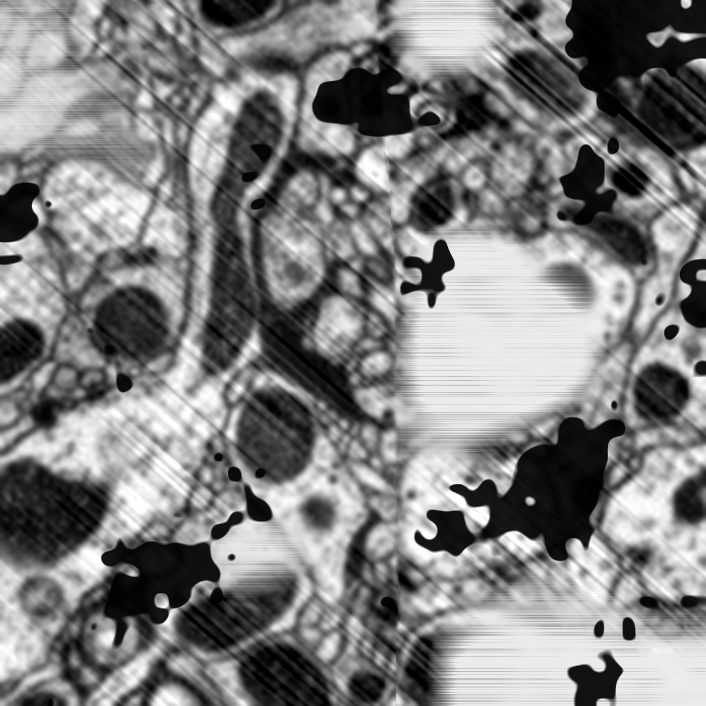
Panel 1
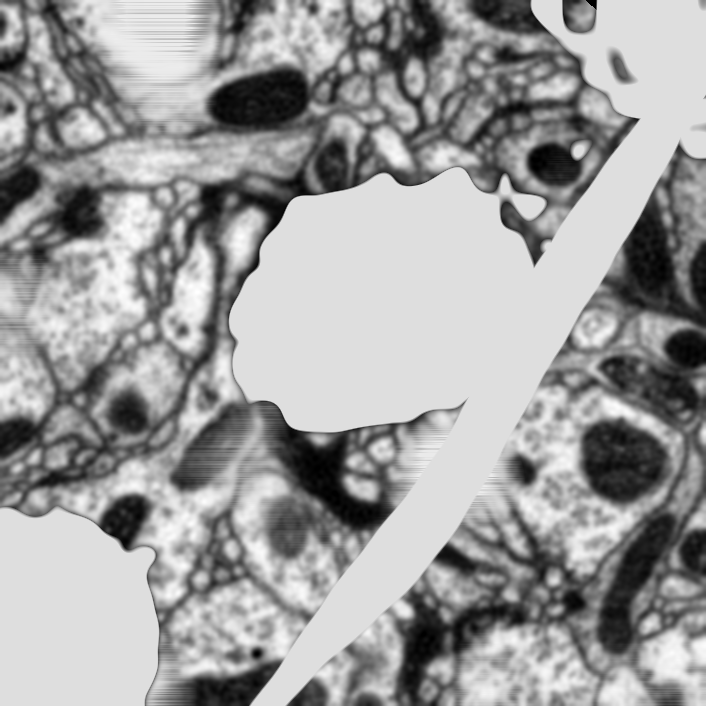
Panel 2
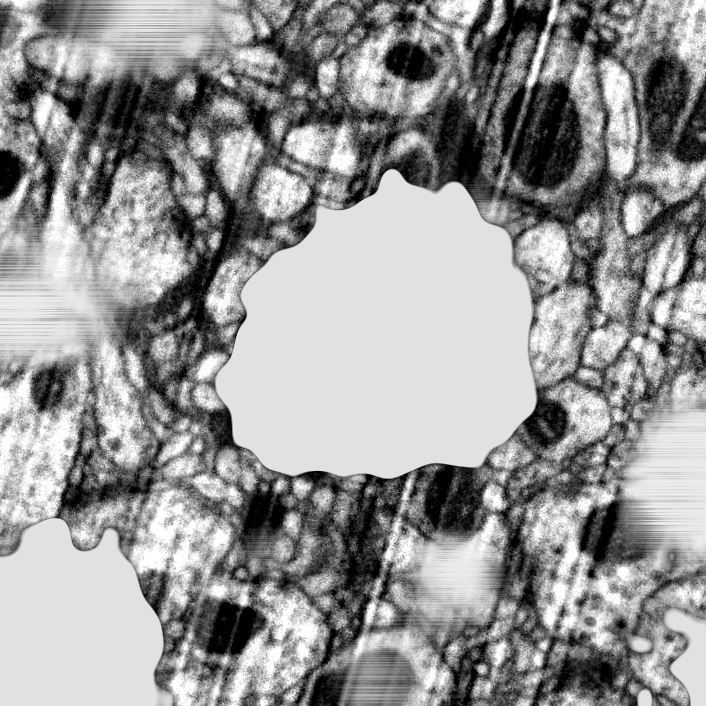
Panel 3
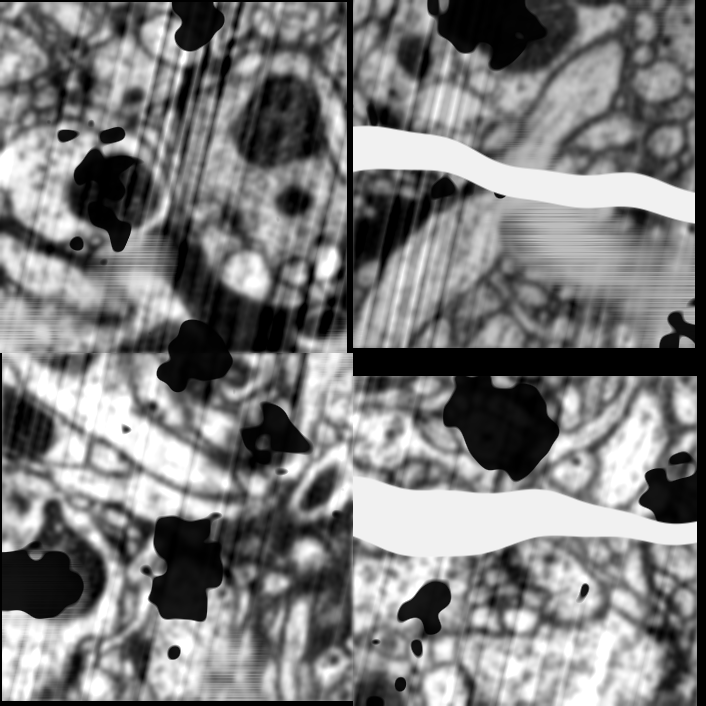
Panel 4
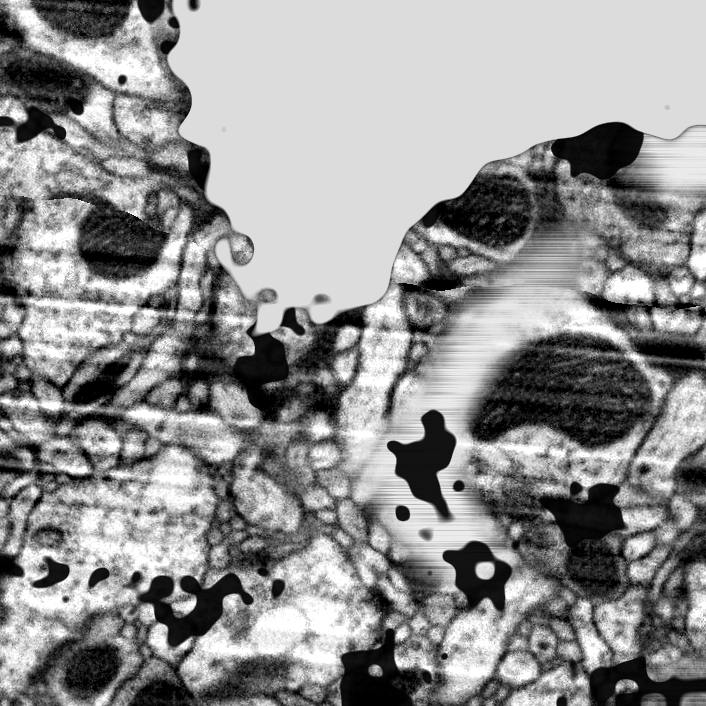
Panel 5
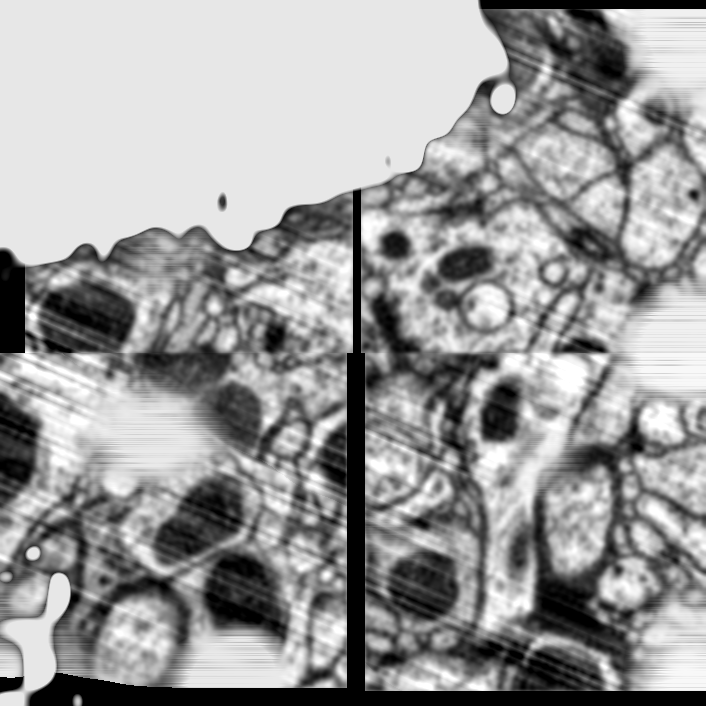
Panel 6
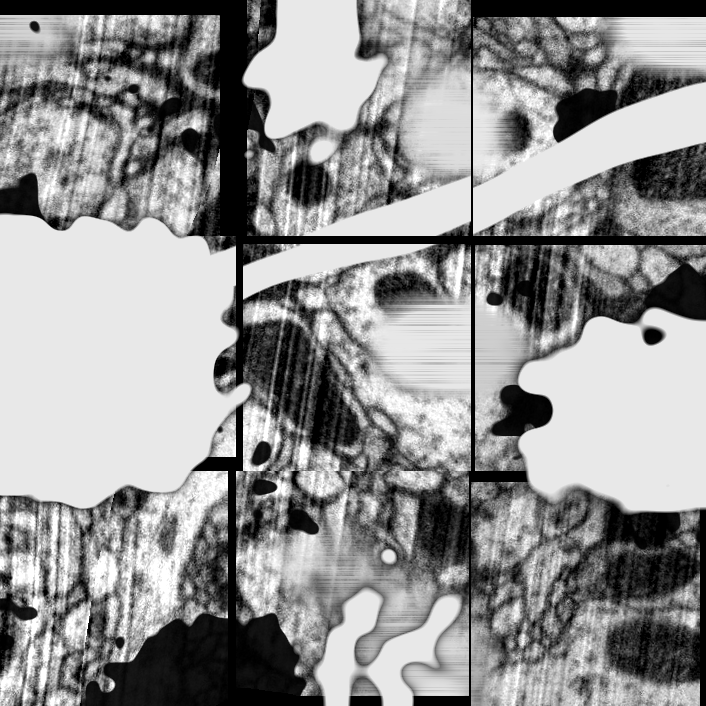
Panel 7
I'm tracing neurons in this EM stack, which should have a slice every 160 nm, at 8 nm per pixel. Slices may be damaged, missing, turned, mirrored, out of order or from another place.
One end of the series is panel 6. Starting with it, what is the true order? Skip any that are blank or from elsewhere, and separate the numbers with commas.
6, 1, 2, 3, 5, 4, 7

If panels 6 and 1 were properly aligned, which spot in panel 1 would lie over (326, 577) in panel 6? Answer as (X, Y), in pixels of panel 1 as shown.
(373, 652)

